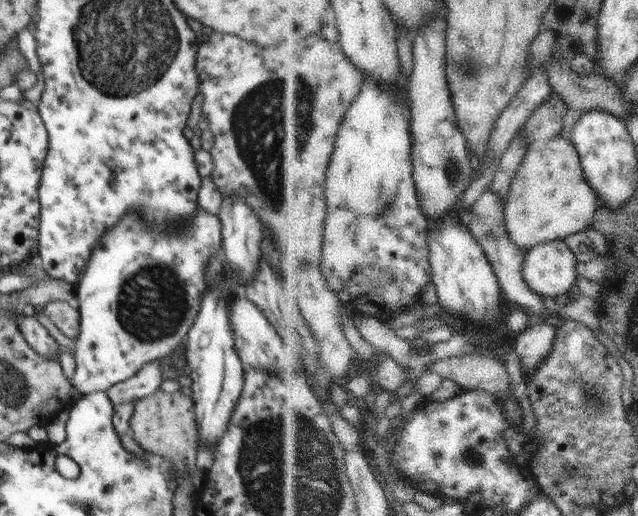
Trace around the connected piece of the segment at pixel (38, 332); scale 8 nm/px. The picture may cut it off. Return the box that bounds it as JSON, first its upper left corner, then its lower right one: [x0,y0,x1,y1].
[16,314,59,359]

